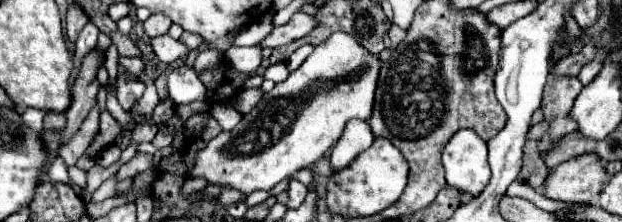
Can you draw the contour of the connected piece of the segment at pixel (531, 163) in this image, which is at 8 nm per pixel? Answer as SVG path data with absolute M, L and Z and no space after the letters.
M530 139L524 145L524 165L522 165L522 171L518 175L518 181L528 183L536 191L542 191L542 185L544 185L546 177L548 177L548 167L540 159L538 139Z

